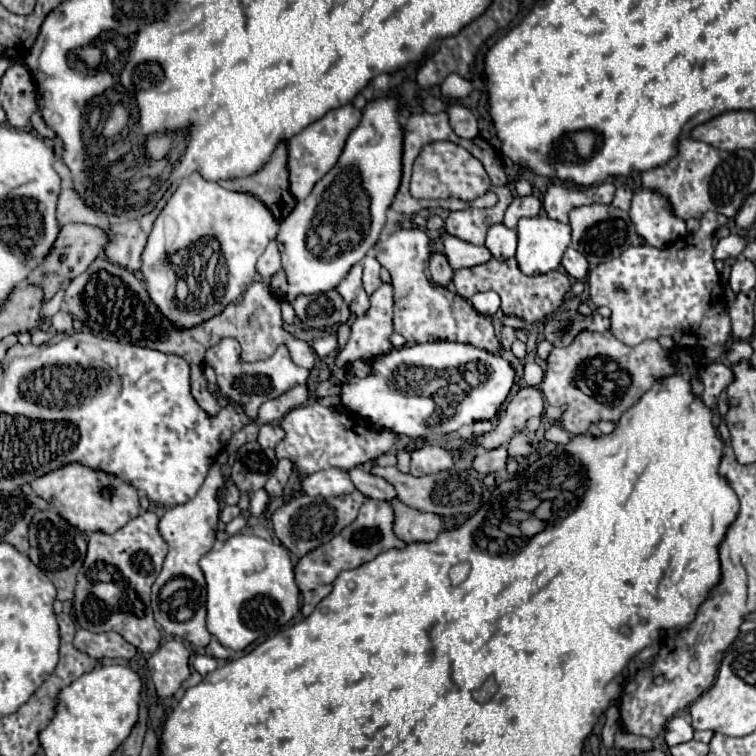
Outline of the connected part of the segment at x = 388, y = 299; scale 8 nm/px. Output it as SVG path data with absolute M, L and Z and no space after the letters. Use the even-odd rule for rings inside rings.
M381 284L371 296L371 308L355 318L351 324L351 336L341 350L337 364L347 366L351 360L373 360L393 346L389 336L393 334L393 286Z

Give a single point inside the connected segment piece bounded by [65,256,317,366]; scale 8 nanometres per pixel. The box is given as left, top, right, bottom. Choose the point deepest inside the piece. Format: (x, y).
(110, 300)

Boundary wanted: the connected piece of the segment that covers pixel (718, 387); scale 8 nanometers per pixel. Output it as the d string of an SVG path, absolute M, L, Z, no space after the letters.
M711 362L699 370L699 380L703 382L704 387L701 395L703 402L713 410L717 410L717 398L721 390L727 388L729 382L733 380L731 368L721 362Z

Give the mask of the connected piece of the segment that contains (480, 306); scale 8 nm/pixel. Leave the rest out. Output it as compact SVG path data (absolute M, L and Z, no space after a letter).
M479 292L479 294L475 294L475 296L471 298L471 304L475 306L475 310L477 310L479 314L483 314L483 316L493 316L493 314L499 310L501 300L499 300L499 296L497 296L495 292Z

